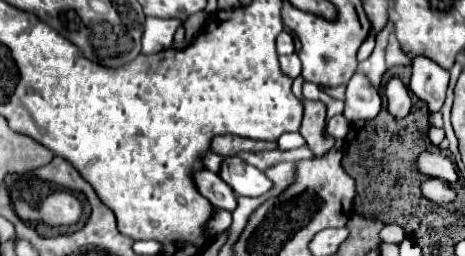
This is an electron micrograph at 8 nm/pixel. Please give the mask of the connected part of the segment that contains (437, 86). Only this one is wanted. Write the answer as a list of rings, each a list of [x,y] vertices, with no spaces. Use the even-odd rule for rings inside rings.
[[[415,57],[411,65],[413,65],[413,75],[409,81],[409,89],[427,103],[429,111],[439,111],[445,101],[449,71],[445,71],[427,57]]]

